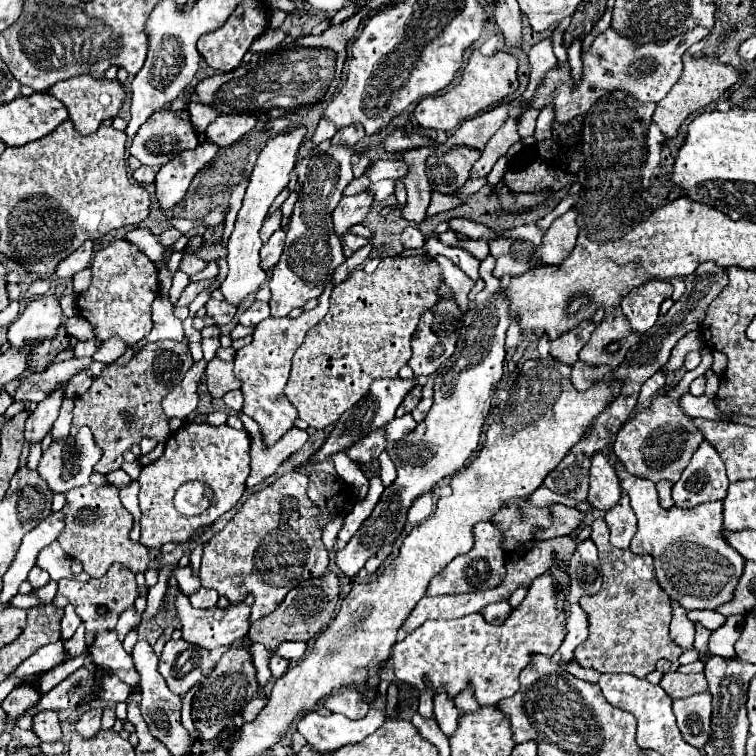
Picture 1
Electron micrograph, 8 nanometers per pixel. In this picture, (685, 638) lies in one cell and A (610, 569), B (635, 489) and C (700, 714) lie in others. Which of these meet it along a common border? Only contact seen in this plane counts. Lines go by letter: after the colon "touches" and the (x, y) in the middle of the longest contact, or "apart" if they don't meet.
A: touches (669, 630)
B: touches (680, 604)
C: apart

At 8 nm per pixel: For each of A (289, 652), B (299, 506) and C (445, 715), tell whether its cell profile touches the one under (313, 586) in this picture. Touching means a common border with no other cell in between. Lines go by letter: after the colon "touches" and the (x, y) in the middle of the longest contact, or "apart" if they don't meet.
A: touches (289, 640)
B: touches (287, 594)
C: apart

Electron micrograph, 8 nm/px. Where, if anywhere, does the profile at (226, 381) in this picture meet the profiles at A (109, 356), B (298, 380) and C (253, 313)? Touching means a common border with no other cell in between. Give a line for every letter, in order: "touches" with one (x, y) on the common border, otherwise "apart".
A: apart
B: apart
C: apart

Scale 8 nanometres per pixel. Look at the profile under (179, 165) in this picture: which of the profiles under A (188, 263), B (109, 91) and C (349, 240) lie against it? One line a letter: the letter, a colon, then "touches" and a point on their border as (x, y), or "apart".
A: apart
B: apart
C: apart

